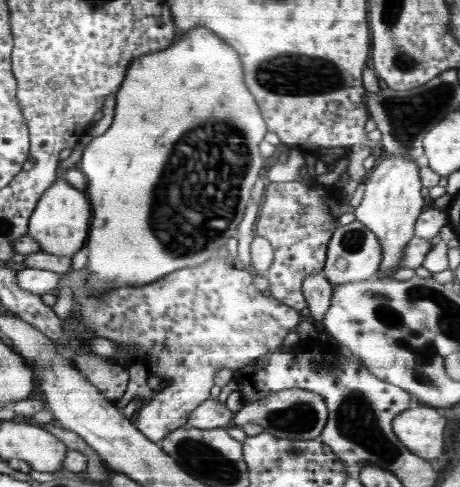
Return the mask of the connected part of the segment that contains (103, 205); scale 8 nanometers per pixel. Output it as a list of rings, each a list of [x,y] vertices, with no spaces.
[[[197,27],[185,34],[177,35],[174,43],[163,51],[145,53],[134,59],[126,73],[126,79],[123,80],[121,88],[116,94],[115,115],[110,127],[111,129],[108,128],[101,136],[93,138],[86,145],[81,157],[81,165],[79,165],[79,169],[85,174],[86,192],[89,193],[90,204],[94,208],[90,240],[86,245],[89,249],[87,269],[91,271],[91,276],[87,278],[85,284],[85,287],[94,291],[92,293],[94,296],[123,286],[144,286],[161,280],[163,276],[167,276],[175,270],[201,265],[210,260],[211,255],[217,249],[227,245],[231,239],[231,233],[237,229],[237,225],[243,217],[247,203],[250,203],[251,187],[257,181],[259,171],[263,169],[263,157],[259,153],[258,143],[267,133],[265,121],[259,113],[259,107],[243,83],[243,69],[241,69],[241,61],[239,61],[237,53],[233,51],[233,47],[223,43],[223,39],[219,38],[219,35],[205,27]]]

